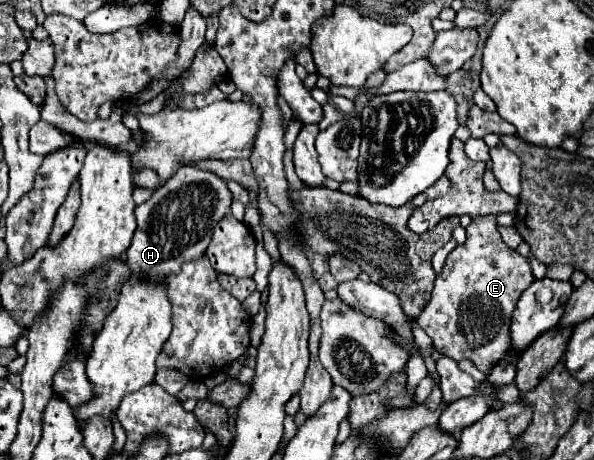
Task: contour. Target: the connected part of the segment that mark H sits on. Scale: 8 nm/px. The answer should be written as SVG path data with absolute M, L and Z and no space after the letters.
M185 167L185 171L177 171L165 187L159 187L149 201L135 207L137 217L137 231L133 235L133 241L125 253L125 261L131 269L129 279L123 283L117 307L105 317L101 331L95 337L91 357L87 361L87 377L95 387L95 399L85 403L75 411L79 419L79 427L85 425L85 421L91 415L105 415L111 417L111 411L119 407L119 401L123 395L137 391L139 387L145 387L147 383L153 383L155 379L155 359L159 357L159 351L163 349L165 341L171 335L171 301L167 299L167 275L179 273L179 267L183 263L189 263L191 259L201 259L211 243L211 231L223 215L231 209L233 195L223 179L211 171L203 171L197 167Z

